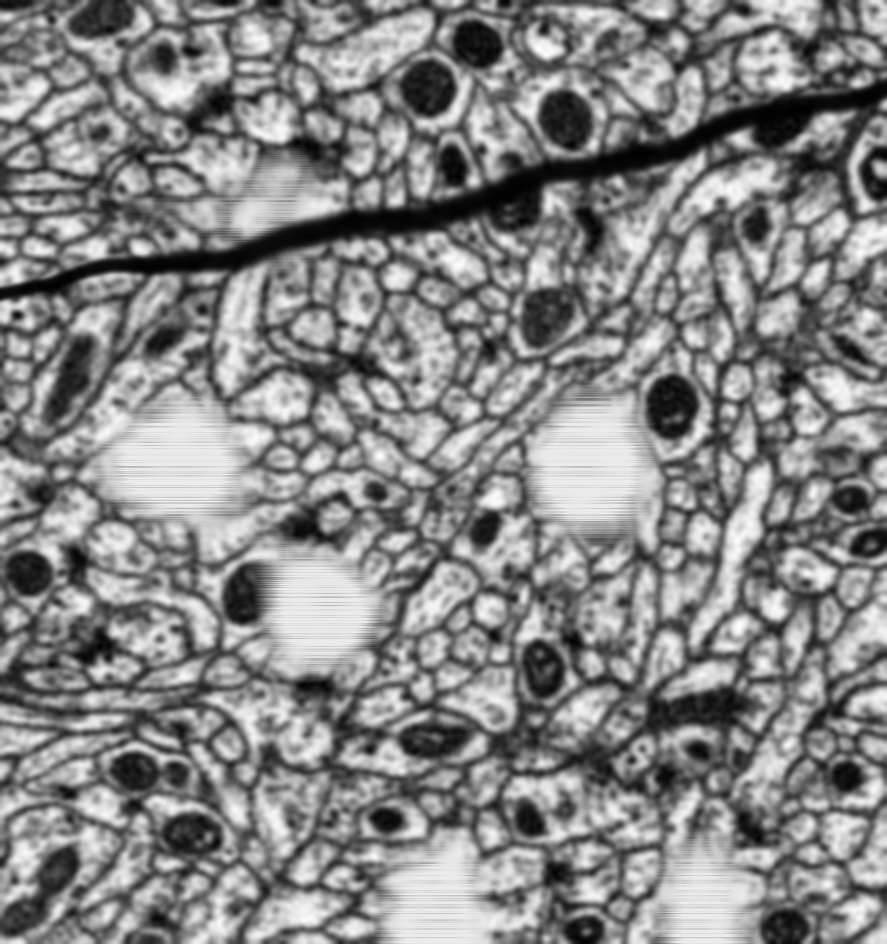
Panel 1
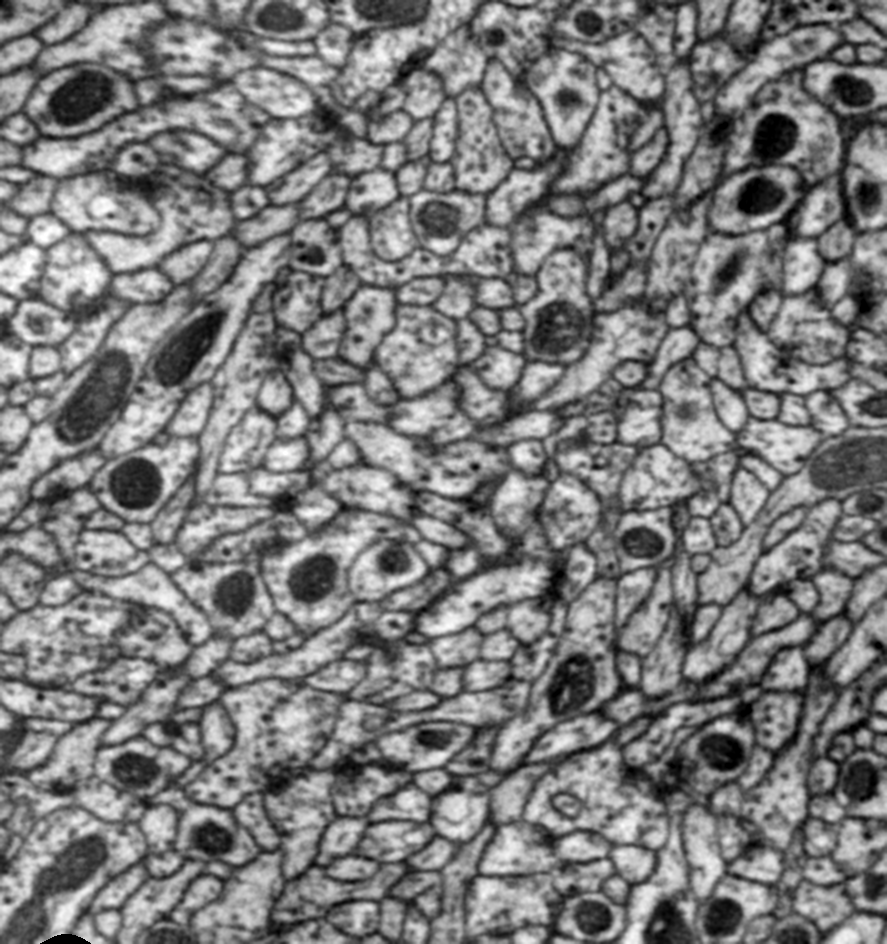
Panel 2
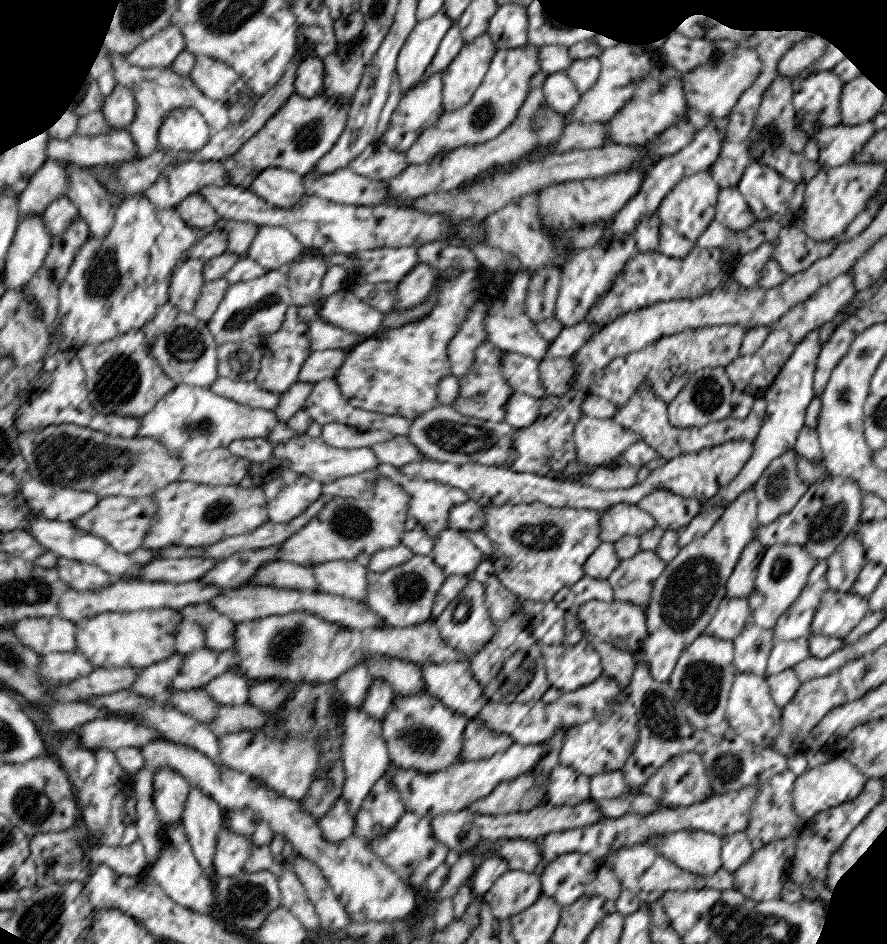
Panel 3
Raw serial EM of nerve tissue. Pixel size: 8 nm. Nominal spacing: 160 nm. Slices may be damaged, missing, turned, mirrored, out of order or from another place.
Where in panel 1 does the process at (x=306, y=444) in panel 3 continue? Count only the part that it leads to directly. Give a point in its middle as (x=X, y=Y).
(x=548, y=314)

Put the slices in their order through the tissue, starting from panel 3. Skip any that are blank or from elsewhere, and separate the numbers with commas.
3, 1, 2

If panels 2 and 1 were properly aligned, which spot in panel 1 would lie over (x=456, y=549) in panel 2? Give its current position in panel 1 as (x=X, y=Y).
(x=446, y=531)

